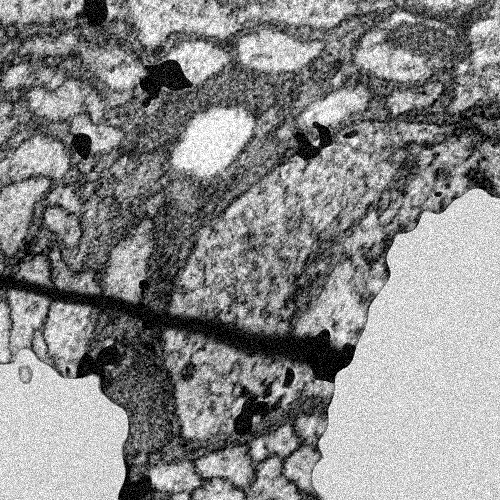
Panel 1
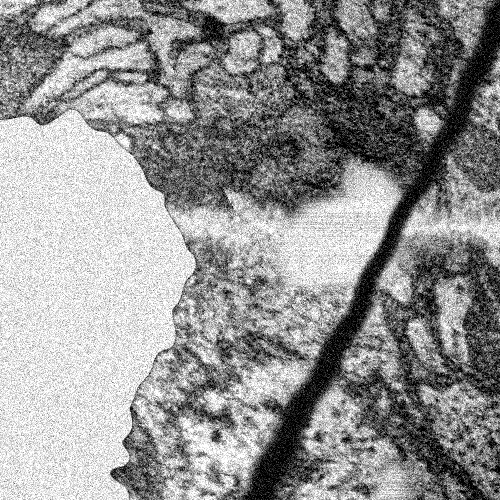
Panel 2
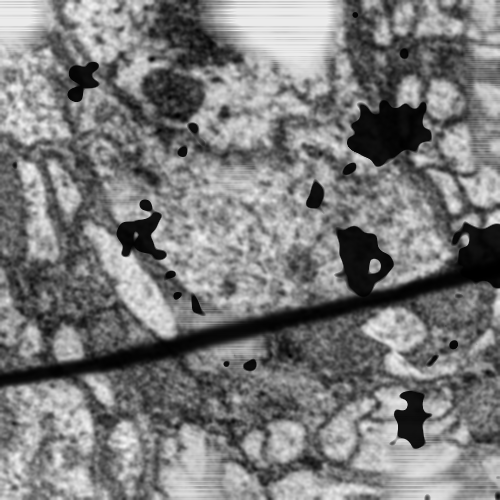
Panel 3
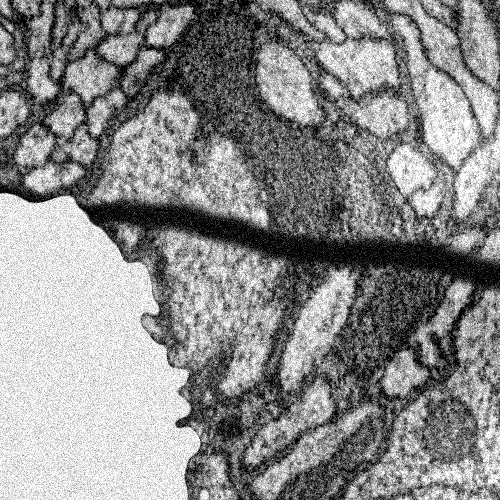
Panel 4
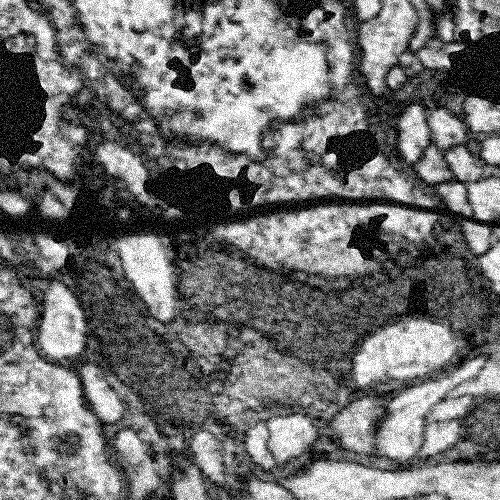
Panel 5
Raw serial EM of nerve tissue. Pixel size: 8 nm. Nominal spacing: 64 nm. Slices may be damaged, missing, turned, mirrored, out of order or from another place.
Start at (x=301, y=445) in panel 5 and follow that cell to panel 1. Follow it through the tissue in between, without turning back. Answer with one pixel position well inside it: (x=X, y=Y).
(x=65, y=226)

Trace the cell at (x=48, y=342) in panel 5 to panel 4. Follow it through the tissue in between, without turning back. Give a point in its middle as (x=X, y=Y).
(x=401, y=375)

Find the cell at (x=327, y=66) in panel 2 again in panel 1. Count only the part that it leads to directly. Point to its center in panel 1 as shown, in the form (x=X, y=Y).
(x=97, y=138)

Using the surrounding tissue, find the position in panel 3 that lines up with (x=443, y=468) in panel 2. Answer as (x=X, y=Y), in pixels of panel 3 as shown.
(x=42, y=49)

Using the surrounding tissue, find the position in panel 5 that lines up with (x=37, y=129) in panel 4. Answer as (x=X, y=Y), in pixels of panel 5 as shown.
(x=465, y=130)

